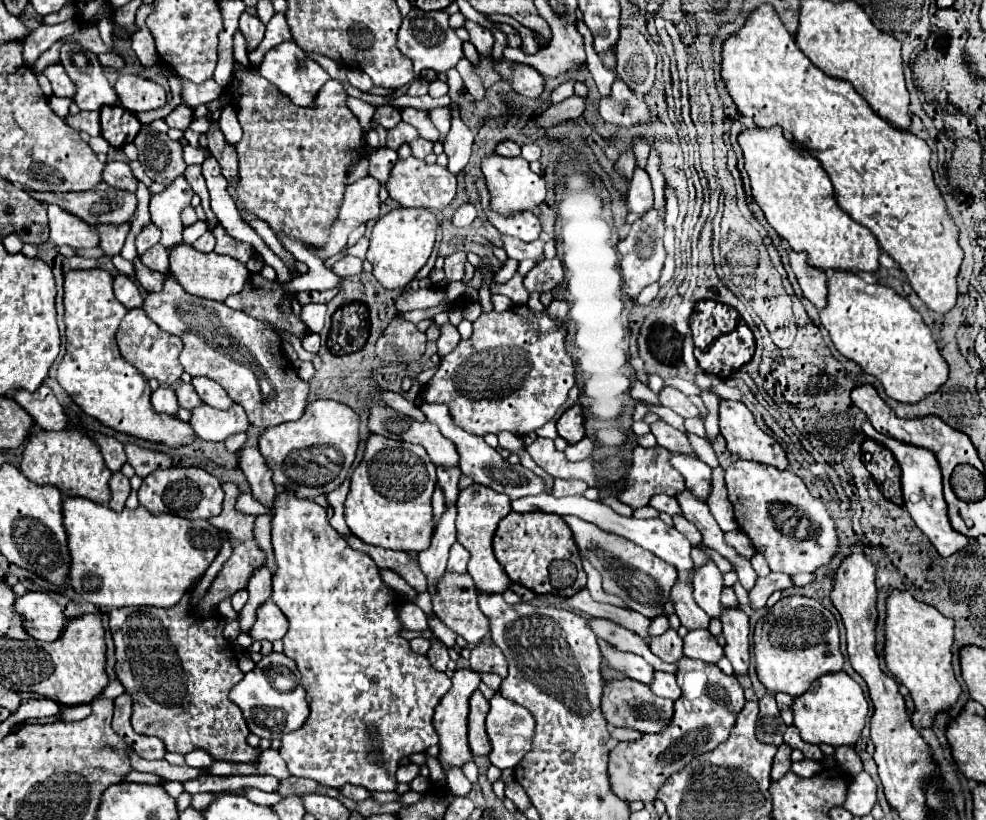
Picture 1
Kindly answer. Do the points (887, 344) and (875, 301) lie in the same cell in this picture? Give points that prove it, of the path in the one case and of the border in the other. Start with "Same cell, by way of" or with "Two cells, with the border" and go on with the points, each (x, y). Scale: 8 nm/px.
Same cell, by way of (891, 332)

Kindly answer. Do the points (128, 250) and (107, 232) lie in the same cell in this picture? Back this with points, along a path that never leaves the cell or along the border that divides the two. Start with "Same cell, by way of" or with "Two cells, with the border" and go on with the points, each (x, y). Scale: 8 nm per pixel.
Two cells, with the border (120, 255), (120, 252), (124, 247), (126, 238), (129, 236), (129, 233), (133, 229)

